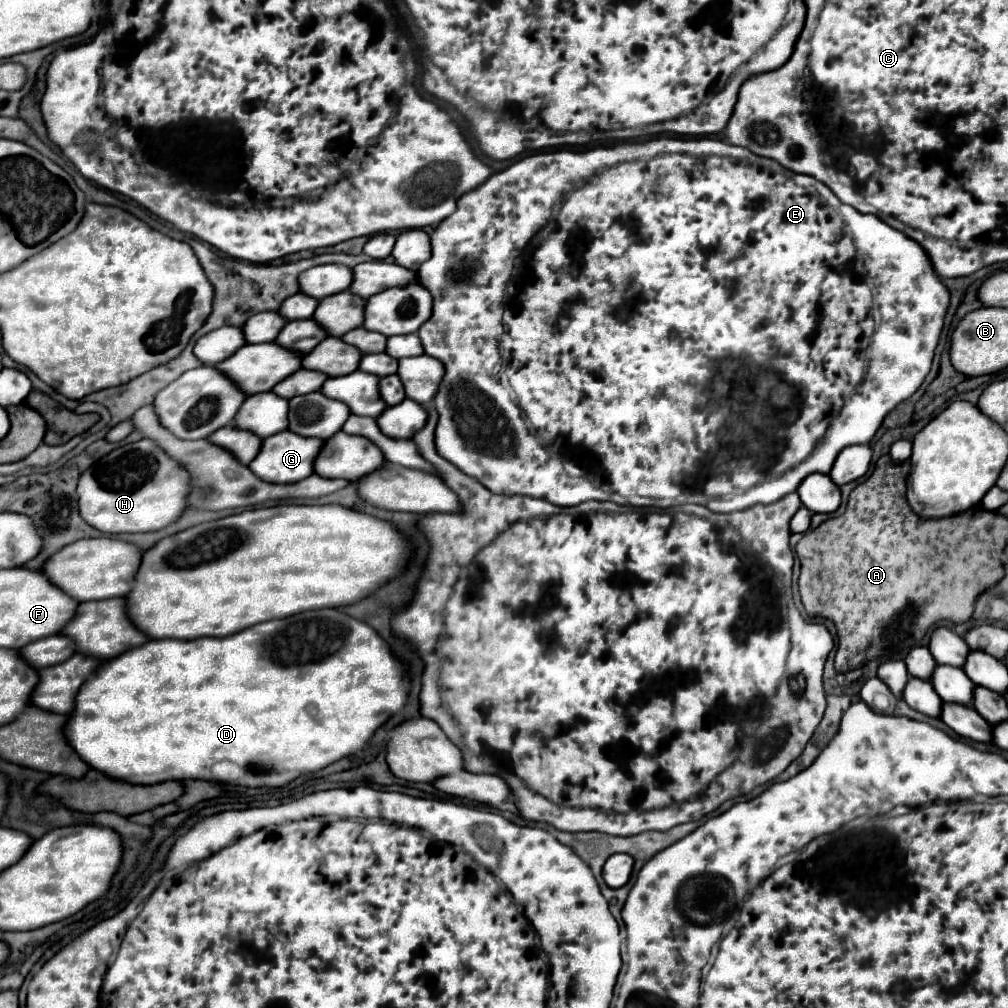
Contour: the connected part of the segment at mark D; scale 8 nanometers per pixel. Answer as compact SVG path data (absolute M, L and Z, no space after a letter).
M323 608L313 612L301 612L283 620L261 622L225 638L149 640L141 644L141 648L131 648L121 656L109 658L101 664L101 668L97 668L97 676L93 676L93 680L87 680L87 684L81 686L81 692L77 692L77 708L69 714L69 728L65 728L65 736L69 736L69 744L73 744L73 750L91 768L111 776L113 780L129 784L159 784L167 780L187 778L213 780L211 766L215 762L229 760L243 770L243 776L237 780L237 784L241 786L283 786L301 774L317 772L361 750L375 734L375 730L407 704L407 694L409 686L405 666L391 654L385 640L381 640L381 636L369 624L355 620L339 610Z

